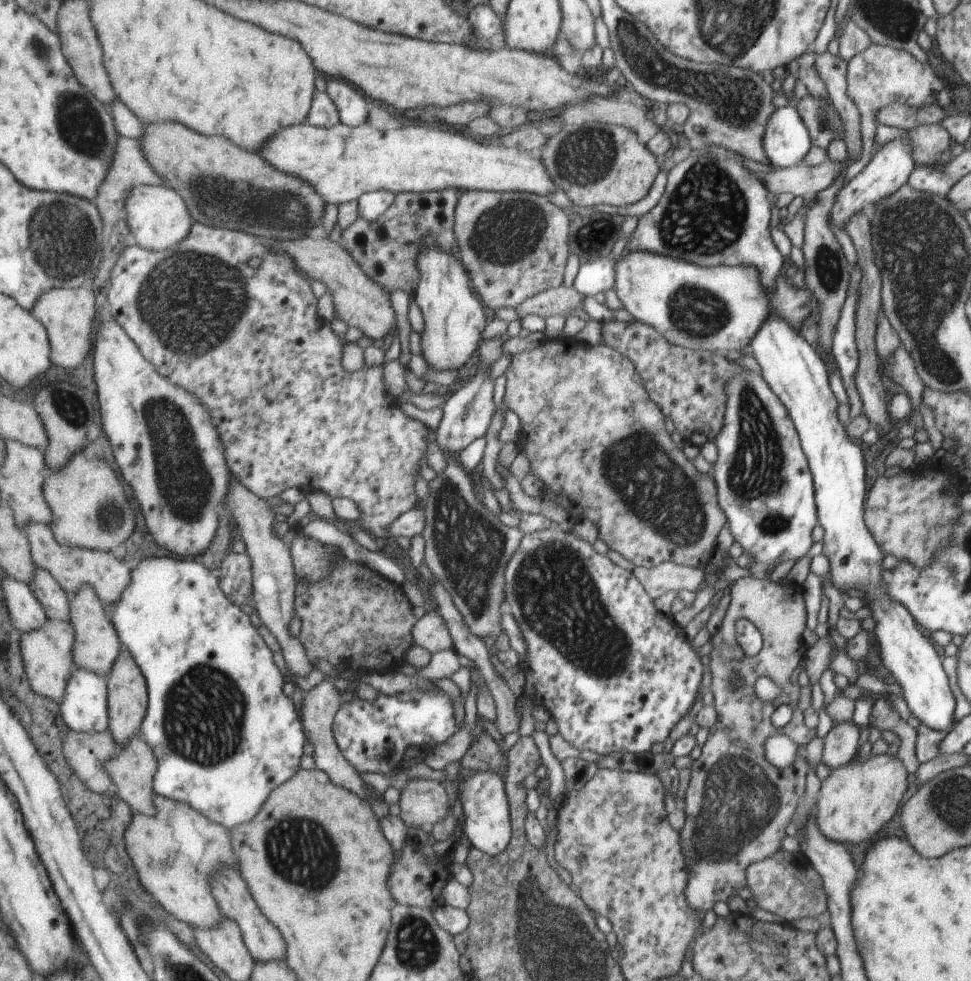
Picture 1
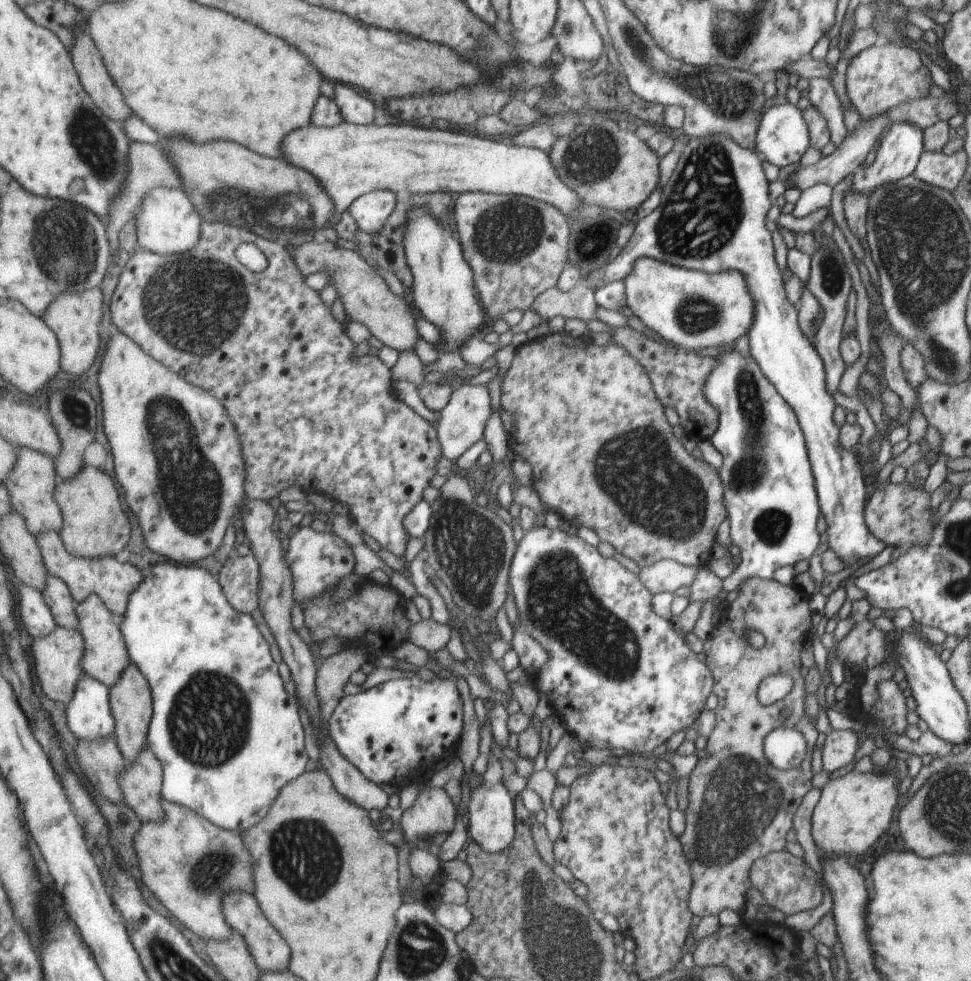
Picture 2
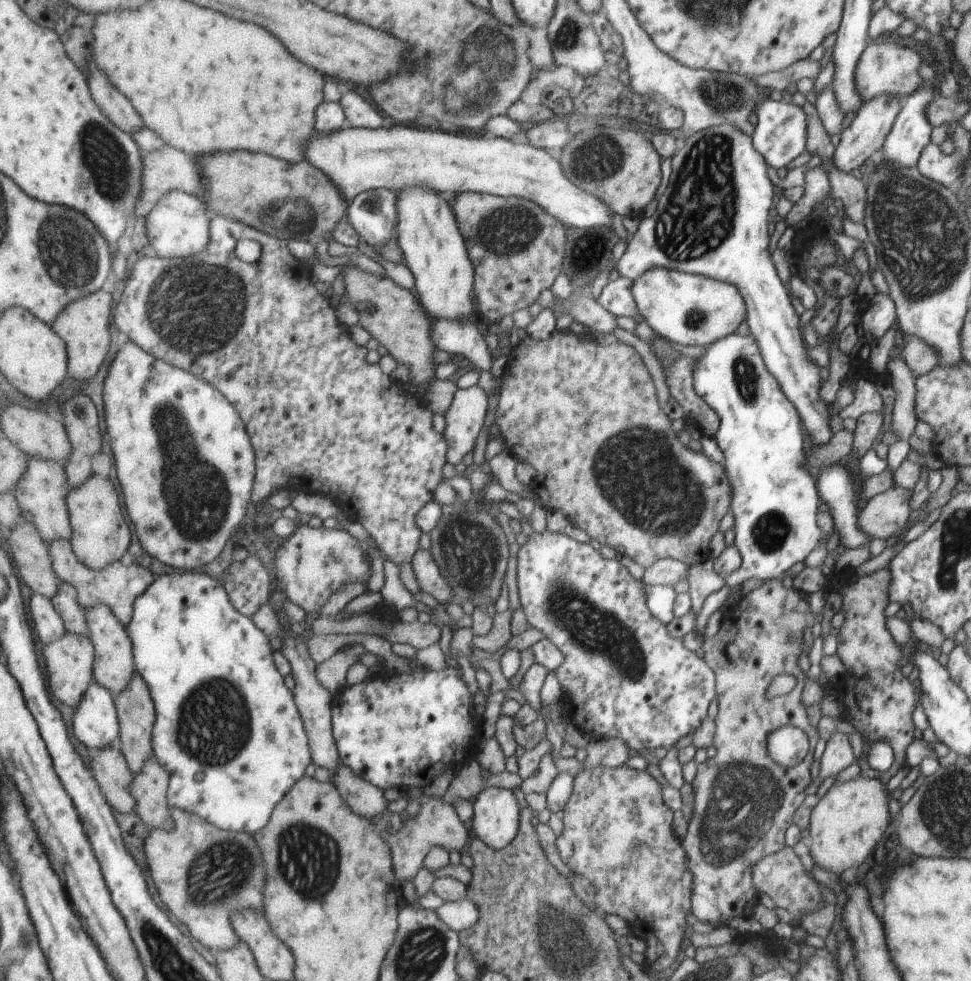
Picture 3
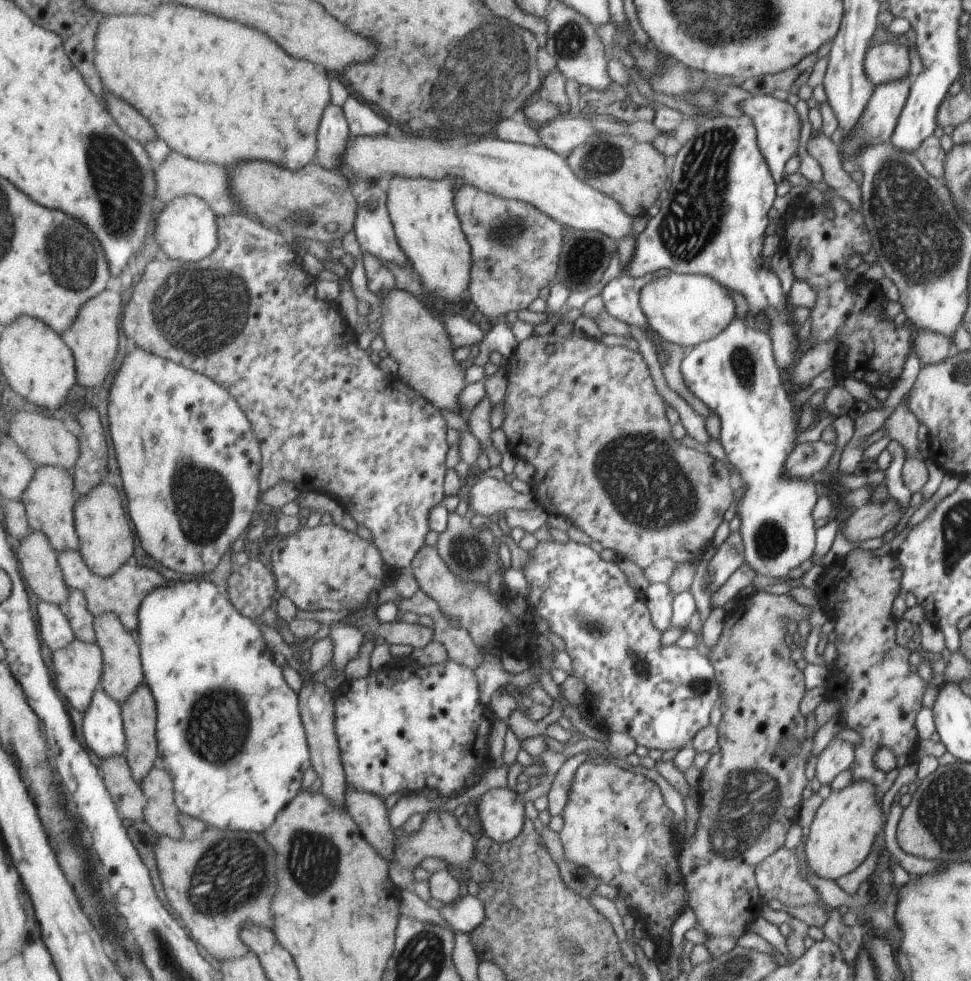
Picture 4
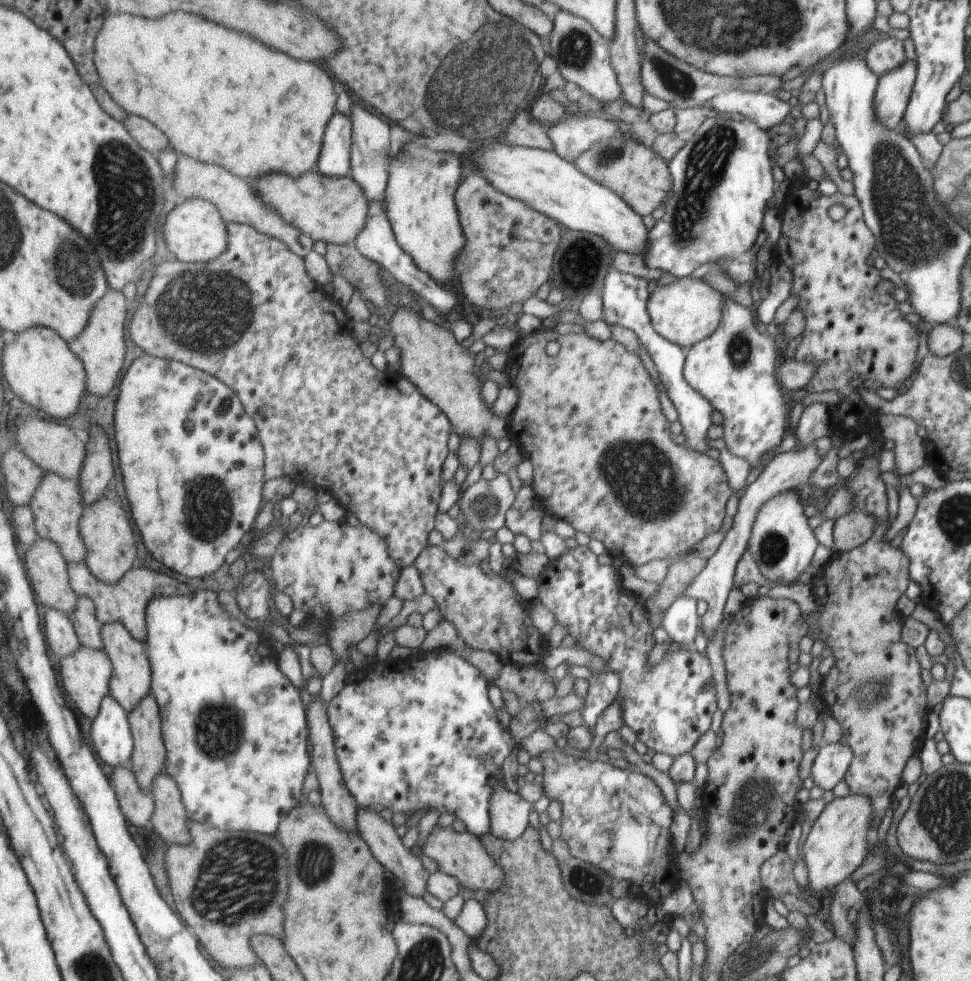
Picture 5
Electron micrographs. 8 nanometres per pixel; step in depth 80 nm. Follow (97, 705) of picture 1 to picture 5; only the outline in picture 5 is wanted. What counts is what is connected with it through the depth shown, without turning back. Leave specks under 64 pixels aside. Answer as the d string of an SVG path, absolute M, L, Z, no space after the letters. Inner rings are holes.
M113 695L107 696L100 714L91 722L90 738L100 759L115 767L131 766L135 754L135 737L124 705Z

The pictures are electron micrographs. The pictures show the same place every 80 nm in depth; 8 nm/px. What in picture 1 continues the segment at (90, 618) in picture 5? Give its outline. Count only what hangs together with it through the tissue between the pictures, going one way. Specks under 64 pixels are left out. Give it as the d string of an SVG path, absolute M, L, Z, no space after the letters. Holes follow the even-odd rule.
M36 568L30 587L43 605L49 619L71 620L70 595L47 569Z

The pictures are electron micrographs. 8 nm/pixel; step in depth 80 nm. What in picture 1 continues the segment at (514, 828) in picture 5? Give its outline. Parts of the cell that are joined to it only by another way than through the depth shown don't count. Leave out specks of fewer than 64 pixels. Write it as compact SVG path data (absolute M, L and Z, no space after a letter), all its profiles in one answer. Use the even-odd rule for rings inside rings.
M474 772L466 779L458 779L457 796L462 803L462 832L477 850L491 857L499 856L510 841L510 816L505 794L505 783L497 773Z

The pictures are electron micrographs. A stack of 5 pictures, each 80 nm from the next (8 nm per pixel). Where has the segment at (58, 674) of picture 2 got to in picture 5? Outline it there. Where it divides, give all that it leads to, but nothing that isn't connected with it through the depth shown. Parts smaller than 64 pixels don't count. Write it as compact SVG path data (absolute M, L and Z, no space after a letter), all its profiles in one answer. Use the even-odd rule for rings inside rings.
M81 645L73 654L60 659L62 686L80 712L91 721L100 714L105 698L111 695L112 676L115 674L112 660L105 649Z

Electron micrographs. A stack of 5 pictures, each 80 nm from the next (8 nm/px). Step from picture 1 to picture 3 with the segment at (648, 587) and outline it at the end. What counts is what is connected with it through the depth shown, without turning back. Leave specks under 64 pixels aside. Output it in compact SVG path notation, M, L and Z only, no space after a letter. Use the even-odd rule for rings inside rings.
M665 557L644 568L642 583L646 586L673 586L688 577L688 566L680 560Z

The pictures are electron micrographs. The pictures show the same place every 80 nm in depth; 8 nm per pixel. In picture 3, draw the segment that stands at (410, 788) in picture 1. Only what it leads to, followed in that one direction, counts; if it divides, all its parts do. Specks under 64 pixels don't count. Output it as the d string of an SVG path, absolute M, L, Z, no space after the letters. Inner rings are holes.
M425 797L418 813L402 825L395 834L389 835L381 832L383 838L391 845L394 869L399 882L413 880L419 872L425 856L433 846L441 846L444 850L461 850L465 848L467 840L471 837L471 830L465 827L465 822L457 816L457 810L451 803L445 802L442 797Z

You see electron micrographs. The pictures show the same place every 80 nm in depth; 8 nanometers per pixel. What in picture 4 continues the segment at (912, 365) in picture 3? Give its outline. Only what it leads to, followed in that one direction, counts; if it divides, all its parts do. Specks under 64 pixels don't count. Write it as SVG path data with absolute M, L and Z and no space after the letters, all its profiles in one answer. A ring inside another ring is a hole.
M917 330L914 340L913 353L922 367L942 361L953 351L952 340L937 333Z

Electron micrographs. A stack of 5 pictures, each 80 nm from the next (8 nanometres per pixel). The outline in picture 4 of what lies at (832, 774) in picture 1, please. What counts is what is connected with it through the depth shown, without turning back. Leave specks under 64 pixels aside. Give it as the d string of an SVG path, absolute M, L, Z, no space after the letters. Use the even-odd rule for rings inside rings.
M852 780L838 791L831 790L815 809L803 847L807 867L813 874L835 880L849 874L865 860L875 834L883 828L883 814L875 802L875 791L870 780Z

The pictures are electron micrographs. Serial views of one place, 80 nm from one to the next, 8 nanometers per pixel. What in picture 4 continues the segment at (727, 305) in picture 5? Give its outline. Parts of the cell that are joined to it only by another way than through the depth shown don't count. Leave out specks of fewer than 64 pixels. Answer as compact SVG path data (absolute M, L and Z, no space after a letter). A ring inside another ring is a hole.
M734 316L731 323L720 332L719 335L714 336L705 343L699 343L697 346L691 348L691 352L684 356L680 364L680 373L687 390L696 396L720 418L720 435L717 440L721 444L724 450L724 461L730 463L730 466L734 469L736 479L736 485L738 487L743 486L745 491L741 494L739 502L736 504L736 517L734 522L739 525L738 533L743 545L744 563L749 565L749 568L755 573L760 574L773 574L776 576L785 576L789 570L793 570L795 566L799 566L801 562L805 562L809 556L811 556L811 550L813 550L813 534L815 534L815 526L813 526L813 518L811 518L811 510L813 510L813 504L815 504L815 488L813 488L813 482L811 478L797 478L788 477L784 473L784 464L786 459L790 456L790 453L796 448L795 446L795 412L793 412L793 406L791 402L787 400L787 392L783 388L783 382L781 382L781 375L779 374L779 368L775 364L772 357L772 345L770 344L770 338L759 329L747 328L743 322Z

